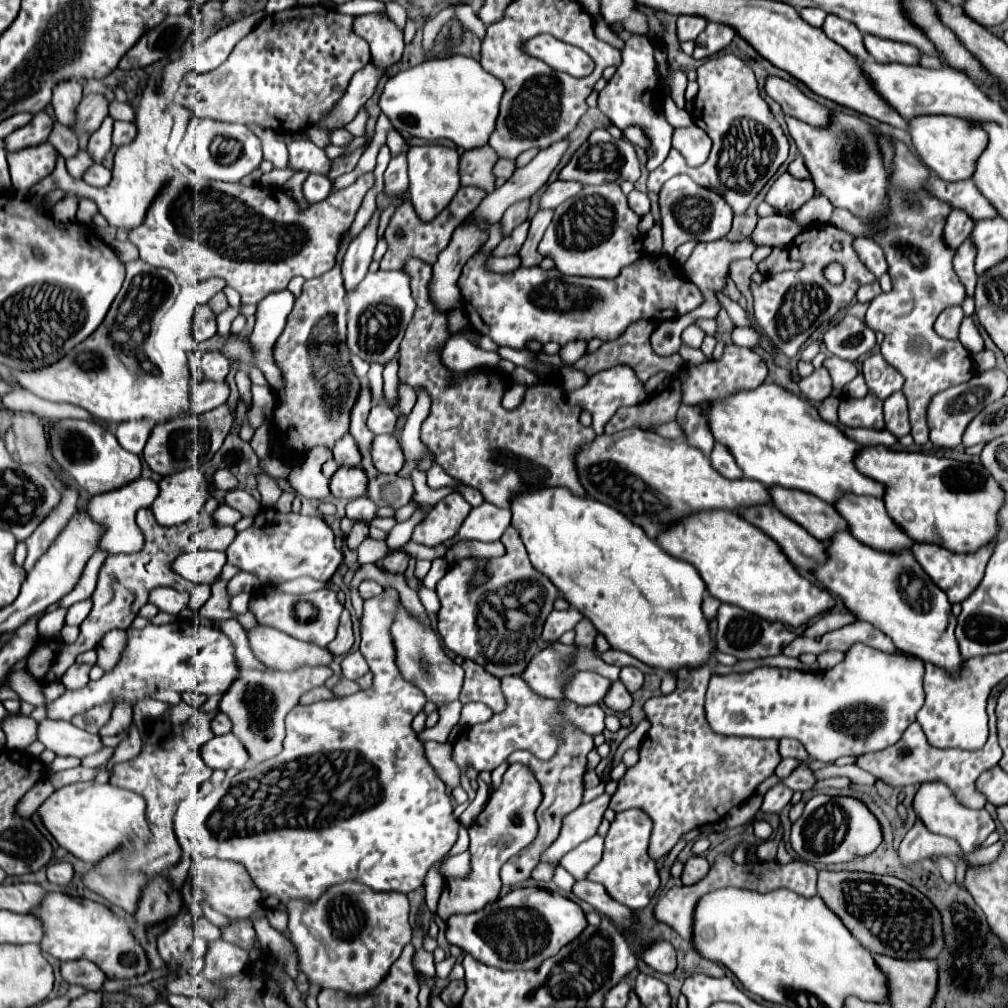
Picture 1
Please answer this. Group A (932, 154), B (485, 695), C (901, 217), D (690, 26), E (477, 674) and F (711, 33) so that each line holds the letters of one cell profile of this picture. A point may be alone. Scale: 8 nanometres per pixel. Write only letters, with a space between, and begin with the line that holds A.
A
B E
C
D
F

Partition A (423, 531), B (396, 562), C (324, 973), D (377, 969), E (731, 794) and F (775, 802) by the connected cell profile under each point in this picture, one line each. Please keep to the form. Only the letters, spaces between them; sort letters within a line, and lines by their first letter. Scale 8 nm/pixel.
A
B
C D
E
F

